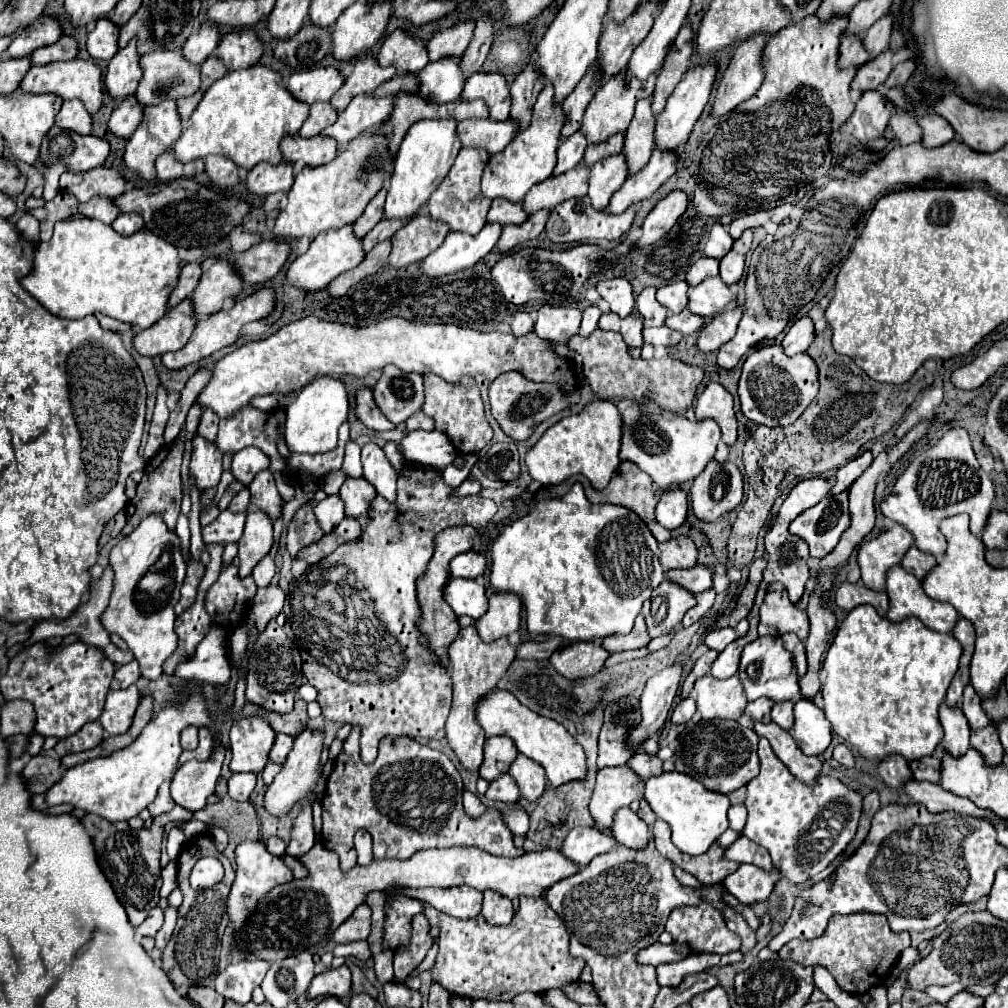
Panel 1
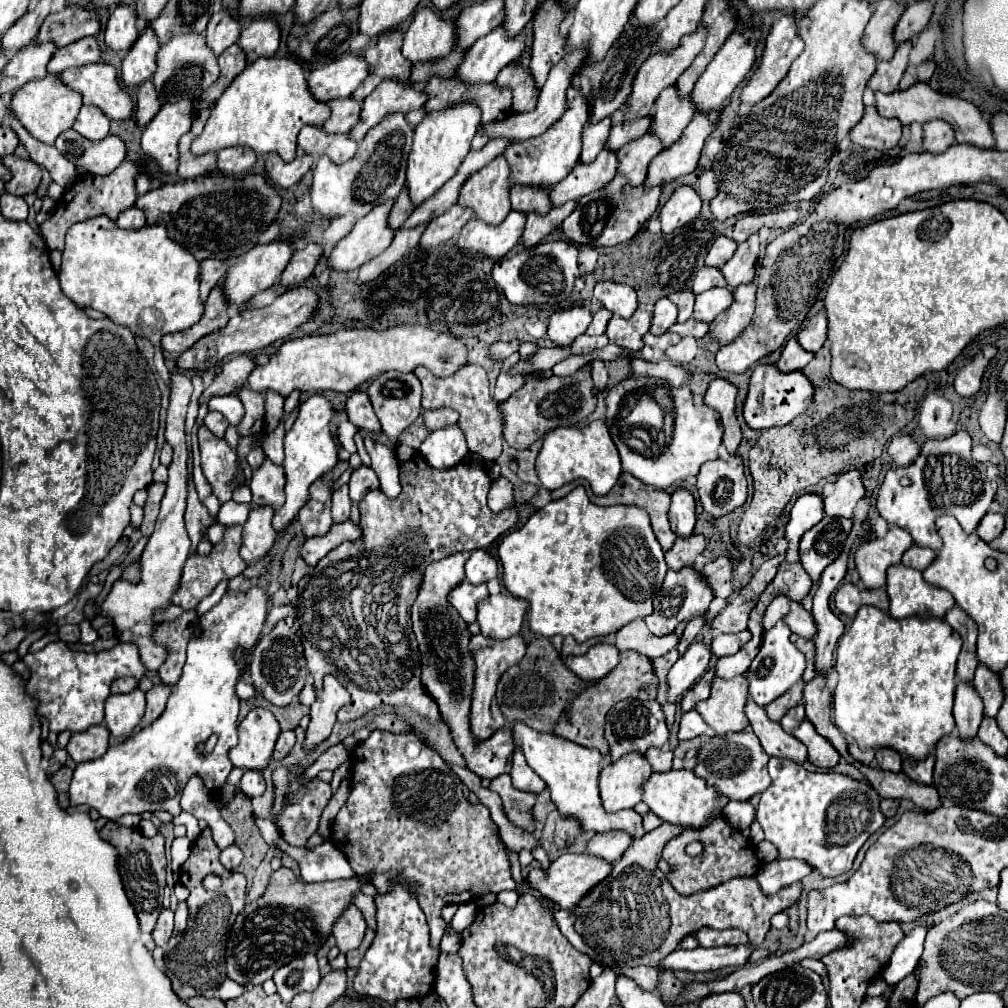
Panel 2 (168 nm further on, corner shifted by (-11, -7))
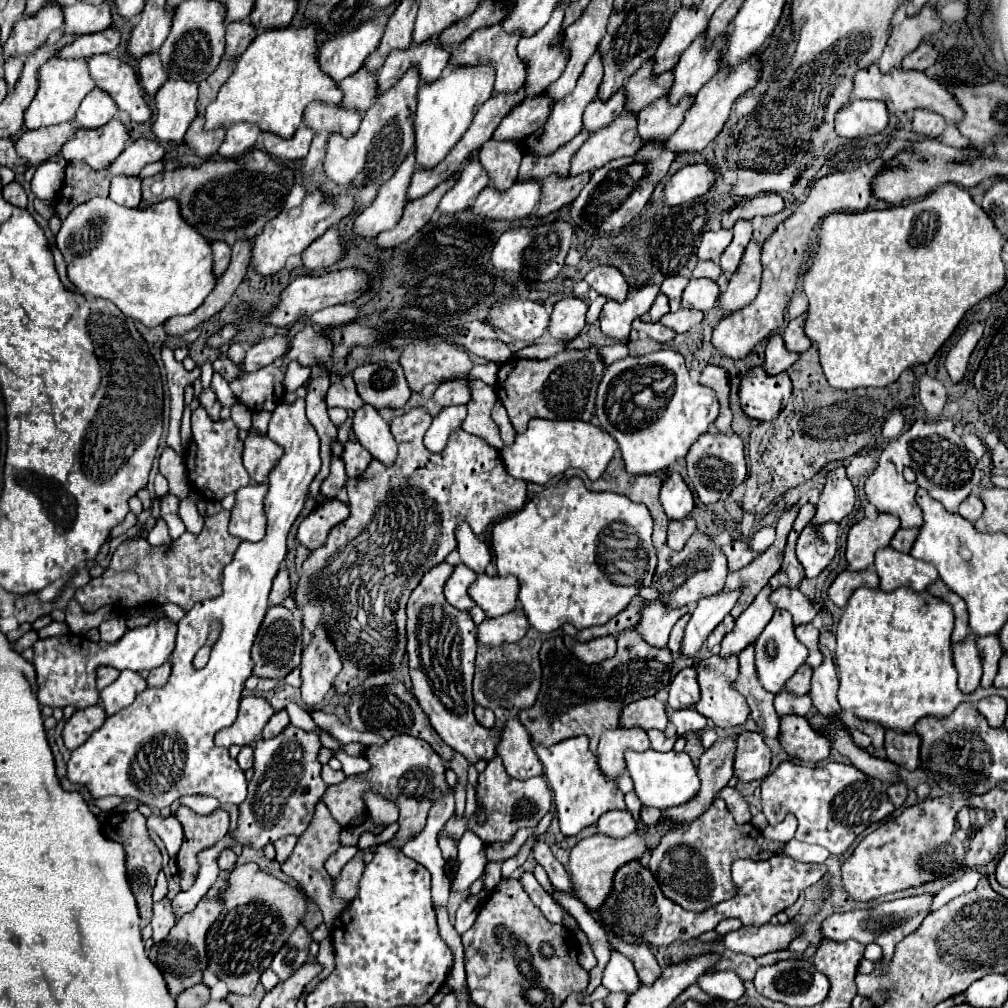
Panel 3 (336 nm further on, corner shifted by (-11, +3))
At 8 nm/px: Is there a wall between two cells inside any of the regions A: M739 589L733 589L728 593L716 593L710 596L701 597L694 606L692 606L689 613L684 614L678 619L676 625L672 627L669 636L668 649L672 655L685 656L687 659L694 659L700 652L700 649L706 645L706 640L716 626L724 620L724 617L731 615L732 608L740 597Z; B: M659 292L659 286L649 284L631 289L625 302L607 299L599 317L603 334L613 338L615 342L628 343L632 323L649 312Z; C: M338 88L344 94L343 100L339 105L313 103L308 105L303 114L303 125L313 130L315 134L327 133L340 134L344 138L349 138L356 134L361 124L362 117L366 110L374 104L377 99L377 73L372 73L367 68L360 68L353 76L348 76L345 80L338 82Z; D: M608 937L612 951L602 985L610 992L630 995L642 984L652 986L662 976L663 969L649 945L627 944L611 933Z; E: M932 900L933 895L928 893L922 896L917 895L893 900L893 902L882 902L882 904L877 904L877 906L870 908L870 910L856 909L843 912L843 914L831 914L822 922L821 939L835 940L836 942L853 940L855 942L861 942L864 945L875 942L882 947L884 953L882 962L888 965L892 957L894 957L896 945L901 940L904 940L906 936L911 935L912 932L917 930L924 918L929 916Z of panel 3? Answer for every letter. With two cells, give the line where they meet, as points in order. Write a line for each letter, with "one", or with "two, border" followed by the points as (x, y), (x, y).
A: two, border (690, 612), (680, 643), (680, 653)
B: one
C: two, border (338, 106), (353, 108), (361, 117)
D: two, border (612, 950), (619, 950), (631, 961), (642, 983)
E: one

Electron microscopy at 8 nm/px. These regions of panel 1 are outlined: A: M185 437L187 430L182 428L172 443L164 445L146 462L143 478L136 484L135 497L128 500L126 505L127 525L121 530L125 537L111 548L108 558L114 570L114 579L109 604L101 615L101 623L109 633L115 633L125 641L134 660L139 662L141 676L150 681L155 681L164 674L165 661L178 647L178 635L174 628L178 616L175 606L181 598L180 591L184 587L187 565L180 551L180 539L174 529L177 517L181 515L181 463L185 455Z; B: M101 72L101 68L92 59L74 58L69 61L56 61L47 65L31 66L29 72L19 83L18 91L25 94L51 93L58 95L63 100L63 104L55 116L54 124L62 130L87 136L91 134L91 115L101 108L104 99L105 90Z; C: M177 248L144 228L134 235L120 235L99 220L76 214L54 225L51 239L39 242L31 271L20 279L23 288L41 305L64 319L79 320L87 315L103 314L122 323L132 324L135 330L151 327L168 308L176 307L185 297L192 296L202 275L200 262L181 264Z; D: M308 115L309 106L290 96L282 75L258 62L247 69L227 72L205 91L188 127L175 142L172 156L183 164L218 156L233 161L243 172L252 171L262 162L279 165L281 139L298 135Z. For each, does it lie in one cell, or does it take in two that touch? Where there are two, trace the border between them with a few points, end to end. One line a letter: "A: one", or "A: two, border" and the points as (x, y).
A: two, border (173, 531), (165, 525), (158, 514), (151, 514), (125, 536)
B: two, border (63, 100), (77, 98), (91, 114)
C: two, border (181, 264), (176, 285), (167, 297), (168, 307)
D: one

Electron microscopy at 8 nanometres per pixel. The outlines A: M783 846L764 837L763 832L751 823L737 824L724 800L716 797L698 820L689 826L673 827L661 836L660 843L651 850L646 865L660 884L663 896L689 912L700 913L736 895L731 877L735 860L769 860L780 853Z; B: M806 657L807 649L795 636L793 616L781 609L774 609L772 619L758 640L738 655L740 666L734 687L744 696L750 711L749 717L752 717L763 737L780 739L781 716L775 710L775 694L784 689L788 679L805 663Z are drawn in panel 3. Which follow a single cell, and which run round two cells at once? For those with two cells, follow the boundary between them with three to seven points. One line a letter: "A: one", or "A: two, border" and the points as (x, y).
A: one
B: two, border (753, 645), (754, 668), (757, 680), (774, 695)

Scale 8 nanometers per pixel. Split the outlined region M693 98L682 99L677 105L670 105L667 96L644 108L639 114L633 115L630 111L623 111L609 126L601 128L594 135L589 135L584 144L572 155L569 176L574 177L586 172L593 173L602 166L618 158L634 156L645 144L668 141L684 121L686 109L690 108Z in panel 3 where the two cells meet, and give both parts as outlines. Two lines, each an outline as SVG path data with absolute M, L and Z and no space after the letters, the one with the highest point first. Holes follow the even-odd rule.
M667 96L644 108L637 114L637 133L643 145L668 141L684 121L686 109L690 108L693 98L682 99L677 105L670 105Z
M623 111L609 126L589 135L572 155L569 176L593 173L618 158L634 156L643 146L637 133L637 115Z

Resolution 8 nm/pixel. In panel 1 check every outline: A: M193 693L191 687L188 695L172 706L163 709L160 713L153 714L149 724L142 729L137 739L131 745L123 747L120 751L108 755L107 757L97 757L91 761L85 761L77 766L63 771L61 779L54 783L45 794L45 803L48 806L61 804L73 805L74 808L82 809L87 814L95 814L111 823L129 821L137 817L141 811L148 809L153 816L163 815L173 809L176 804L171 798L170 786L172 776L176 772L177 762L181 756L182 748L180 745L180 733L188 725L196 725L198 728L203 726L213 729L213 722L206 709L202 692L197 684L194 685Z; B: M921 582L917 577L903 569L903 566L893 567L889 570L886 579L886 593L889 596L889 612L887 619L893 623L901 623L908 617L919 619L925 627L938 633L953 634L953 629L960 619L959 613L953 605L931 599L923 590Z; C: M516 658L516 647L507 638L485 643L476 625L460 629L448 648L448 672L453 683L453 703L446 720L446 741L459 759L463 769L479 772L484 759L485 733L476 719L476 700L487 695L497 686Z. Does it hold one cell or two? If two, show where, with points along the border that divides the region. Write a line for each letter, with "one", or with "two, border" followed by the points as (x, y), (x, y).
A: two, border (171, 780), (166, 779), (158, 787), (156, 795), (147, 807)
B: one
C: one

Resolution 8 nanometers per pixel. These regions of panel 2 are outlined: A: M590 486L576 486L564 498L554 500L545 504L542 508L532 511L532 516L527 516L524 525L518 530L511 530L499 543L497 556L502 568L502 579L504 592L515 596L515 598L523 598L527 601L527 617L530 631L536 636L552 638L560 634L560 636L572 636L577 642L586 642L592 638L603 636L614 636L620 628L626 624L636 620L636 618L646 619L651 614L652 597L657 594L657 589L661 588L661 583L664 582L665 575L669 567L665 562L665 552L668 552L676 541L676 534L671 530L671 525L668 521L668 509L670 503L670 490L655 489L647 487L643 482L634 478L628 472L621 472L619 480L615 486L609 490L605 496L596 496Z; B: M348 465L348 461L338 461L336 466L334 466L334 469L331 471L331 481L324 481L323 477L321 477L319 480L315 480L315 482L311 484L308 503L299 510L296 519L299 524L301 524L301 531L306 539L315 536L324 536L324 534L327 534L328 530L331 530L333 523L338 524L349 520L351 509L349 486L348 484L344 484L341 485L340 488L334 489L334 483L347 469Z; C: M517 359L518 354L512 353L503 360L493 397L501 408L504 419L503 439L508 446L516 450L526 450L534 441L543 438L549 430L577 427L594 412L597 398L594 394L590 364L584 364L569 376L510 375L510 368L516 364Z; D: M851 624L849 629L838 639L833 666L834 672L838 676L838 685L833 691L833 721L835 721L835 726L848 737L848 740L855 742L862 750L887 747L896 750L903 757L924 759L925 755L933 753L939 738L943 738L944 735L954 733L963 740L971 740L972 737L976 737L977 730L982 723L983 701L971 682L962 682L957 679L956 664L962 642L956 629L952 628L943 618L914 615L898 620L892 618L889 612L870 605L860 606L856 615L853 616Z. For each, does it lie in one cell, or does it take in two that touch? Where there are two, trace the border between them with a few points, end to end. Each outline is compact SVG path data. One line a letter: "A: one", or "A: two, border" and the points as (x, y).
A: two, border (586, 489), (587, 497), (593, 503), (634, 504), (645, 509), (653, 534), (664, 553)
B: two, border (334, 489), (330, 499), (330, 515), (333, 522)
C: two, border (528, 376), (517, 390), (499, 403)
D: two, border (958, 680), (954, 686), (954, 698), (952, 700), (954, 732)

